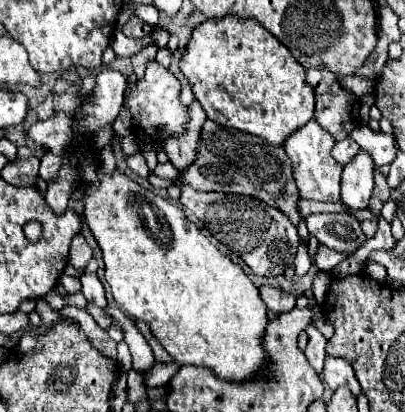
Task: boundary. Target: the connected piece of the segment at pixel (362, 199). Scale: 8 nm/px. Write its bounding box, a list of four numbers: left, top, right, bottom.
[342,150,374,208]

